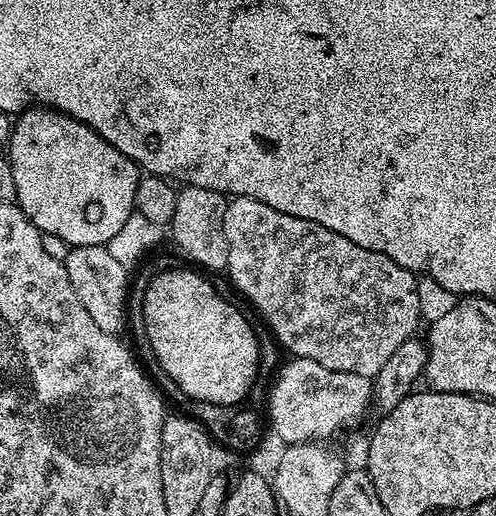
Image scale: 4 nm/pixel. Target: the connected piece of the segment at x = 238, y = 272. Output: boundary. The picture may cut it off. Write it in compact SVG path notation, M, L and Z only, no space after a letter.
M233 197L226 204L223 215L223 235L227 239L227 276L234 288L259 314L260 320L268 326L269 332L276 337L282 350L290 349L293 357L311 359L315 363L323 363L331 371L347 371L367 378L376 377L378 371L395 355L395 347L399 347L409 337L418 332L417 325L421 321L419 311L419 291L417 277L409 269L399 267L386 253L367 251L367 247L359 247L359 243L351 243L351 239L343 239L335 231L327 227L319 227L319 223L311 223L311 219L299 219L295 215L283 215L283 211L275 211L275 207L267 207L267 203L259 203L259 199L250 197Z

